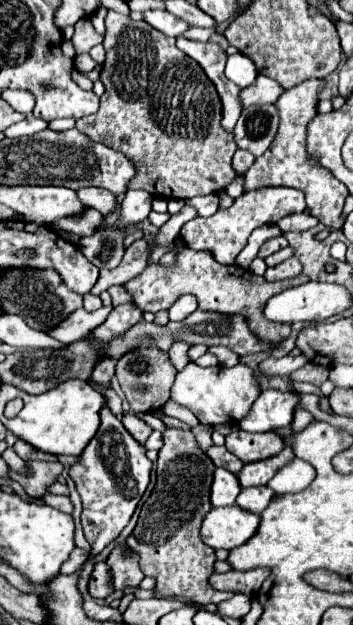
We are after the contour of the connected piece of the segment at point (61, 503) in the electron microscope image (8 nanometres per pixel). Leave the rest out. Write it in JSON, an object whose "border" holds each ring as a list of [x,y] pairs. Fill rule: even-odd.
{"border":[[[46,495],[44,497],[44,501],[50,505],[50,507],[54,507],[54,509],[58,509],[58,511],[62,511],[62,513],[72,513],[72,503],[70,503],[70,499],[68,497],[64,497],[64,495]]]}

